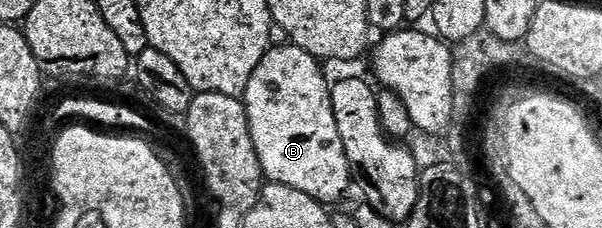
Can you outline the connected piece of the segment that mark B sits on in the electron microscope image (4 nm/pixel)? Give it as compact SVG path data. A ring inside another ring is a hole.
M289 44L269 49L258 68L254 68L254 76L250 76L242 101L248 113L254 148L258 152L265 179L298 192L306 192L306 196L316 202L331 204L347 192L348 186L350 190L354 175L346 160L346 148L342 148L342 136L338 136L338 120L334 120L330 82L320 75L320 66L321 63L314 56L297 46Z

